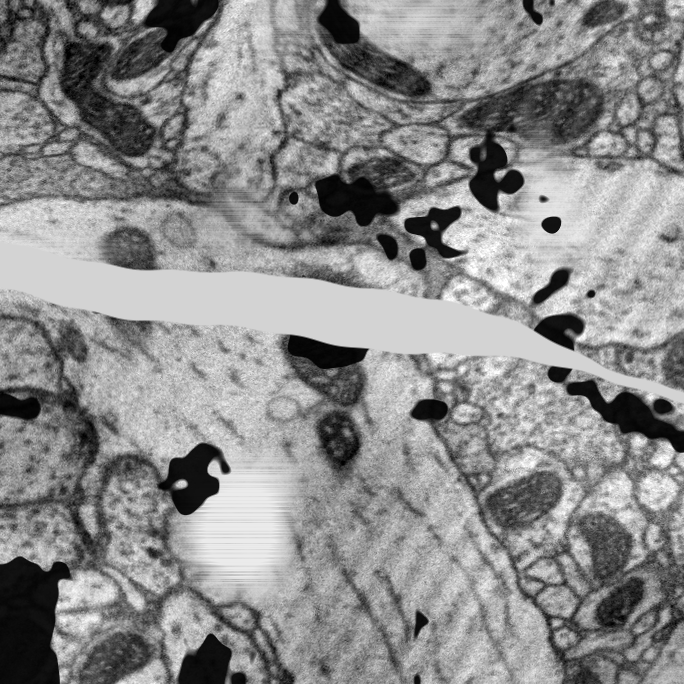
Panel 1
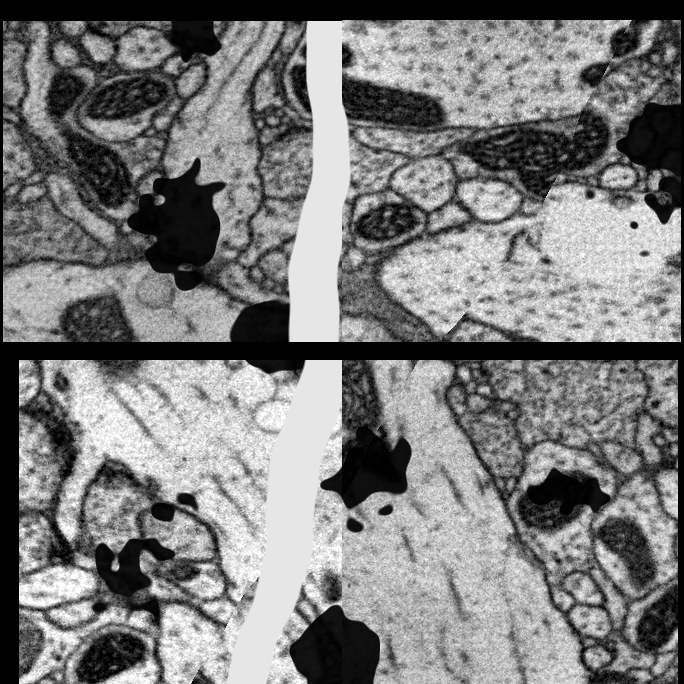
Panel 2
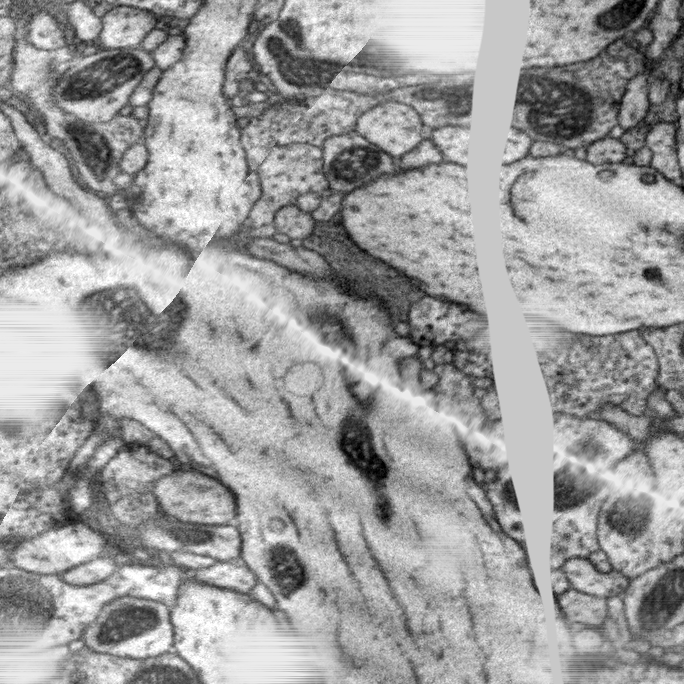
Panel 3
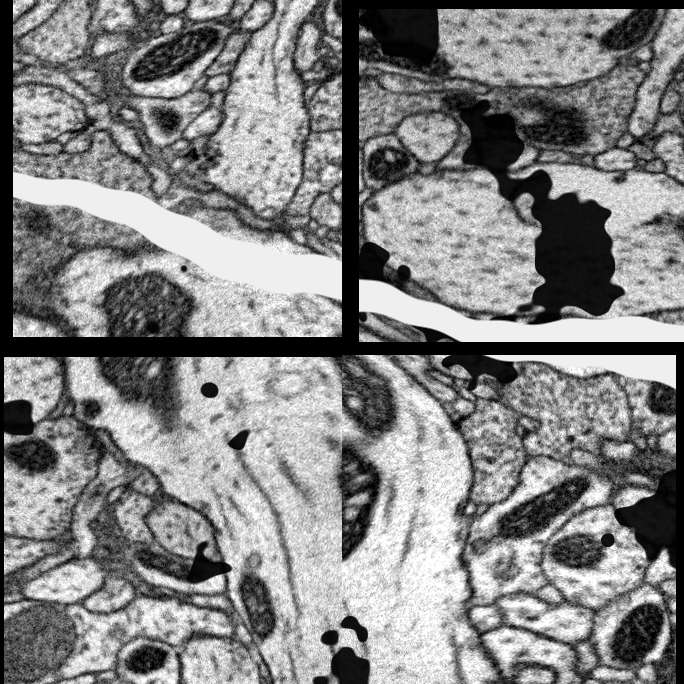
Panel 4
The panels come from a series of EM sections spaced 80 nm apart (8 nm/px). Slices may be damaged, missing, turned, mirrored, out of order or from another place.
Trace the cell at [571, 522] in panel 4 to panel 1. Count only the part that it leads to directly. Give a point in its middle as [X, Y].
[605, 537]

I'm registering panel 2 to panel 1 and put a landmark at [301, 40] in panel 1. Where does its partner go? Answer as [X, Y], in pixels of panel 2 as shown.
[278, 105]

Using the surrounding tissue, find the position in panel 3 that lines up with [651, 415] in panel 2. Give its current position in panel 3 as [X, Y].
[661, 391]

